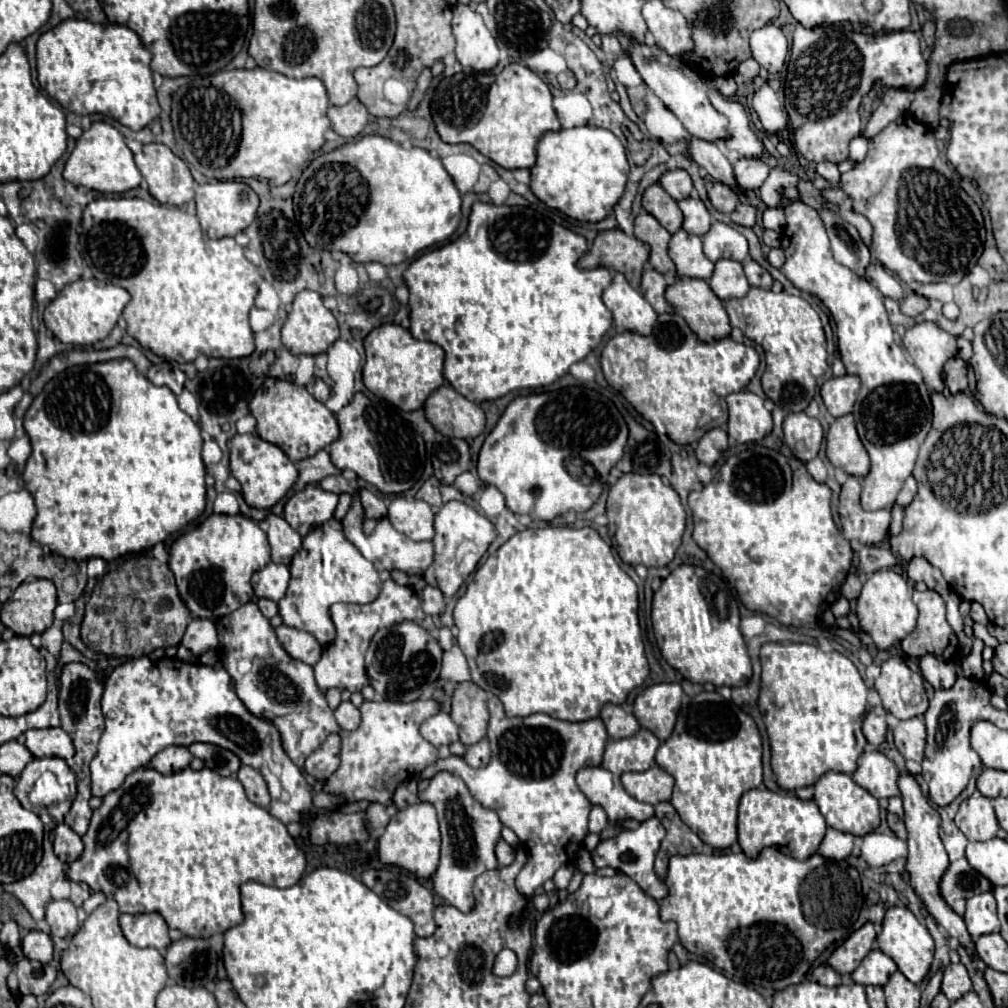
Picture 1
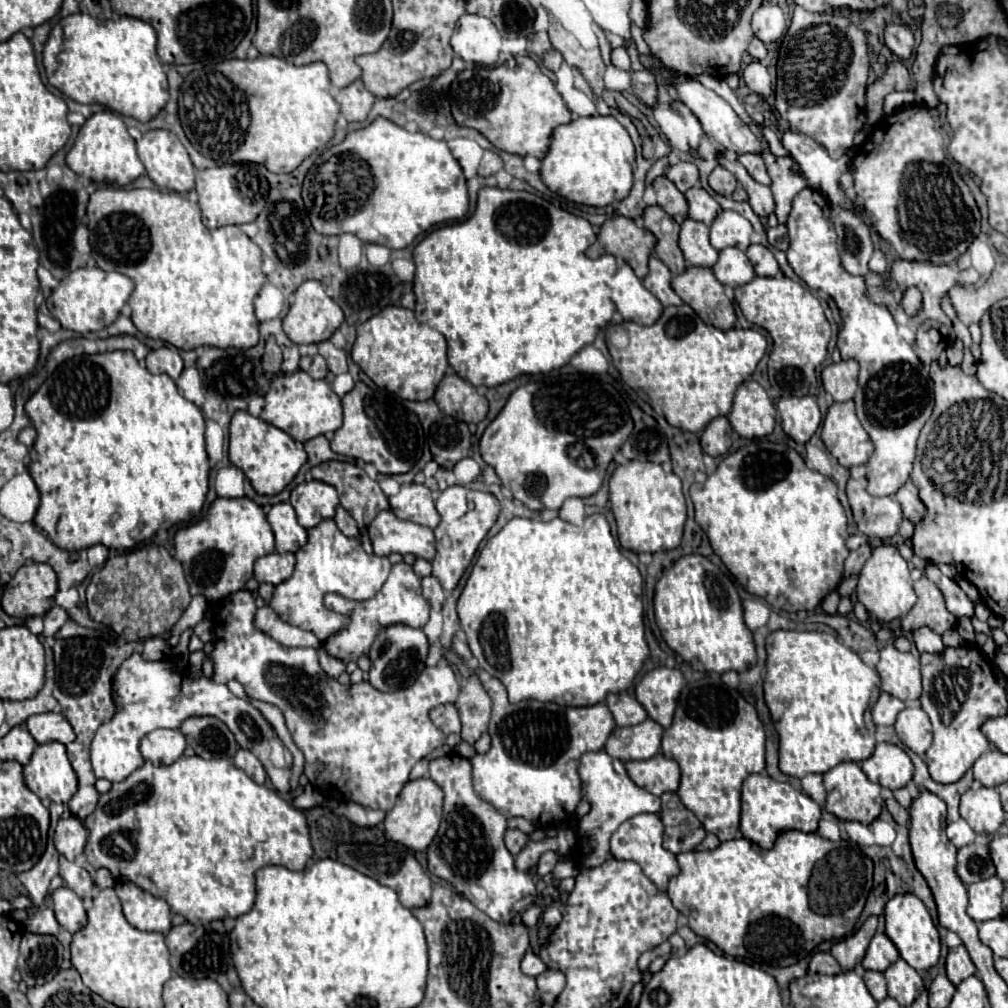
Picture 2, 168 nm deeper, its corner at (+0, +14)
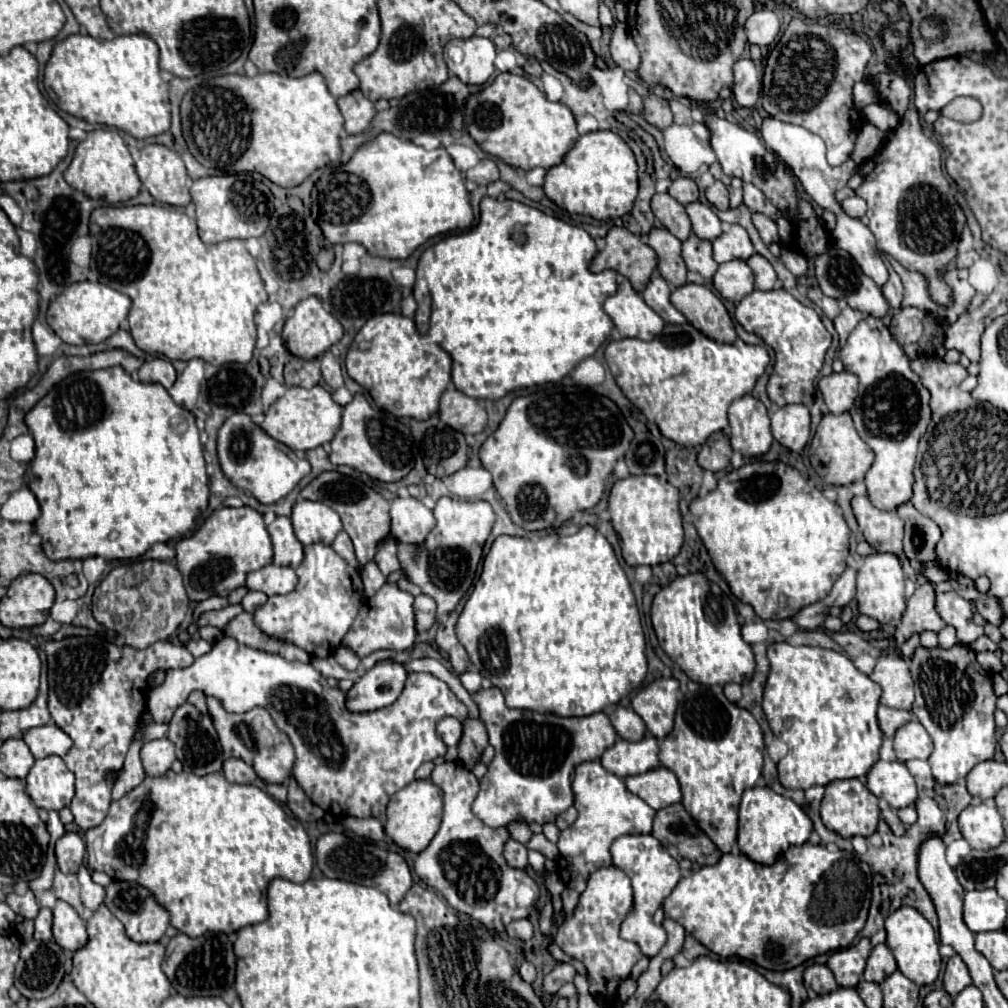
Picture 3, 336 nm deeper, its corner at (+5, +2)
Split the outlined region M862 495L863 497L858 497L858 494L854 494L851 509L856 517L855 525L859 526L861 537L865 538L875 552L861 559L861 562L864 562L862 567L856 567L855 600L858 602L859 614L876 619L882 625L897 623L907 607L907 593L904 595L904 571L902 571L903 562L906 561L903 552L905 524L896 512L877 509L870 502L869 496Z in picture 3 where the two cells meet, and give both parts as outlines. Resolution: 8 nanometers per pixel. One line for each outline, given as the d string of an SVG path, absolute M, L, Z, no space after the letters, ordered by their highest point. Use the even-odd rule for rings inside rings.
M854 494L851 499L851 509L856 517L855 525L859 526L859 533L865 541L875 549L877 553L894 553L894 556L899 557L903 562L906 561L903 552L903 535L905 532L905 524L903 520L894 511L884 511L874 507L869 500L869 496L862 494L863 497L858 497Z
M872 552L866 558L862 558L861 562L864 562L864 565L856 567L855 581L857 586L855 600L858 602L859 614L876 619L882 625L899 622L907 607L907 593L904 595L903 561L894 556L894 553Z

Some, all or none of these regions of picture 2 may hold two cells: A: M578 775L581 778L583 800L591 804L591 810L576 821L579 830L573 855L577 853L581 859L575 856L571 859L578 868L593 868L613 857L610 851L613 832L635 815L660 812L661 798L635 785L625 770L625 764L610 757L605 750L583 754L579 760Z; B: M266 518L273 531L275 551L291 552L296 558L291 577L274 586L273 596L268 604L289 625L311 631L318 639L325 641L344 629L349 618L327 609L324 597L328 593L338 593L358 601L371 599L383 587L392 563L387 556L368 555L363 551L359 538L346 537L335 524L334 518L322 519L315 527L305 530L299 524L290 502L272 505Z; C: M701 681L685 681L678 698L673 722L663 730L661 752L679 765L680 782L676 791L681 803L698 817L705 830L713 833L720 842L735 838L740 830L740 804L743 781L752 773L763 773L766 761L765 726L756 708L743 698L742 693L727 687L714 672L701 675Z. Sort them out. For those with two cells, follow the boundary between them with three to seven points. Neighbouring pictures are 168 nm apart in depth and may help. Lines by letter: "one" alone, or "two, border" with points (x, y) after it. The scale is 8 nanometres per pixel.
A: one
B: two, border (307, 530), (306, 541), (294, 554)
C: one

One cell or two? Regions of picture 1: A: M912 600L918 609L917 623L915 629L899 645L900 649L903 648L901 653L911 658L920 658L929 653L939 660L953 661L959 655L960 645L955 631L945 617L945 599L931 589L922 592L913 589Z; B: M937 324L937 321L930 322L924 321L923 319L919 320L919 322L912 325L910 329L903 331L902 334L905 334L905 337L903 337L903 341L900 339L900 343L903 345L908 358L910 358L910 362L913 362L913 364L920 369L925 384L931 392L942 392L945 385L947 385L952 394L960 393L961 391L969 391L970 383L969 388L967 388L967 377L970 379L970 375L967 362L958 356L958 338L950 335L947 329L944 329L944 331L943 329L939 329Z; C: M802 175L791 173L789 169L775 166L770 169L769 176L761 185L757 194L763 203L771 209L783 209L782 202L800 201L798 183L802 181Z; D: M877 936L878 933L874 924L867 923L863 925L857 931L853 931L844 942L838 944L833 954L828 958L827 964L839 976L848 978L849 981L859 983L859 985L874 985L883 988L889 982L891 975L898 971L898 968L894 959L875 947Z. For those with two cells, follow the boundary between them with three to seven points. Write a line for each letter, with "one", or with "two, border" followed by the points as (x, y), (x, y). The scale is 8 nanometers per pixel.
A: one
B: two, border (957, 356), (952, 356), (943, 366), (944, 385)
C: one
D: two, border (874, 946), (860, 962), (847, 977)

